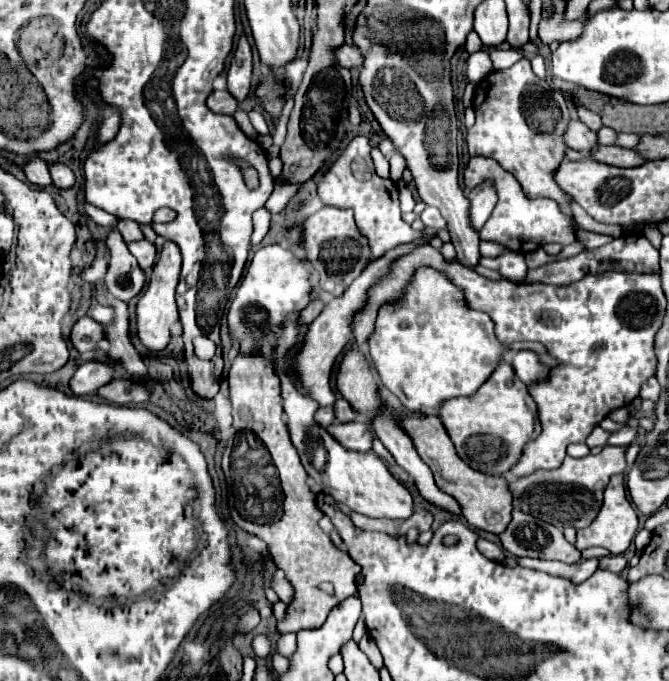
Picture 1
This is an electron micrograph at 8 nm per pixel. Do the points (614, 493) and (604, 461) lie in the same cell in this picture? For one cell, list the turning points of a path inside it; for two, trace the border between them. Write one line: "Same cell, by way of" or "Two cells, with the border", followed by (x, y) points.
Two cells, with the border (577, 530), (590, 526), (591, 522), (597, 517), (603, 505), (604, 491), (610, 477), (618, 473), (625, 474)

